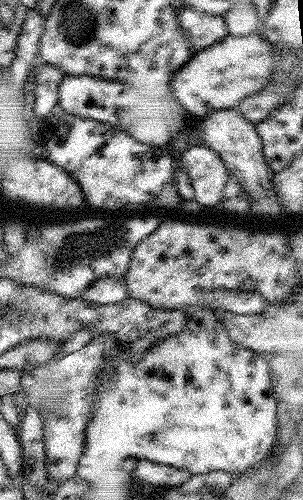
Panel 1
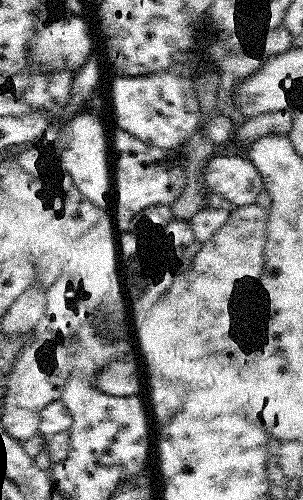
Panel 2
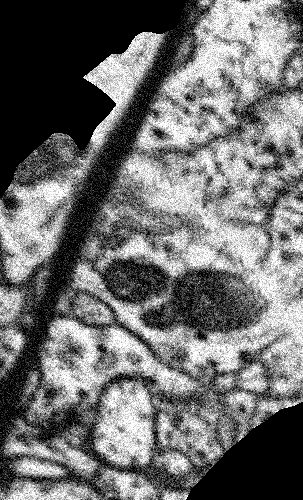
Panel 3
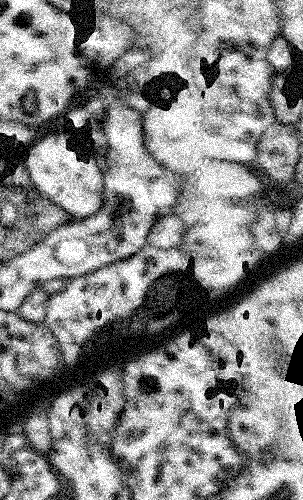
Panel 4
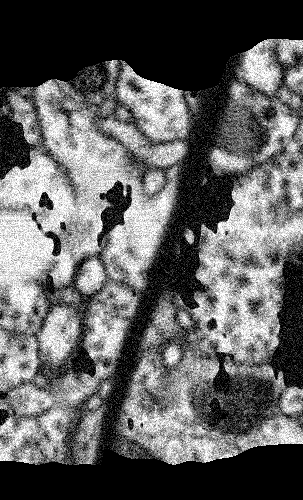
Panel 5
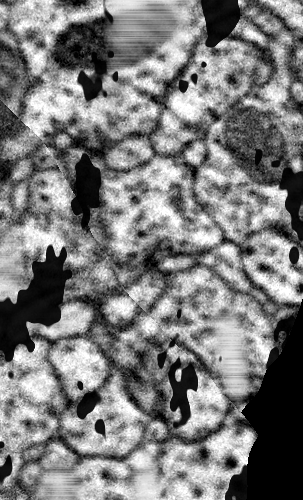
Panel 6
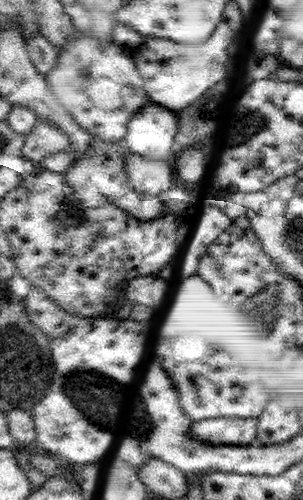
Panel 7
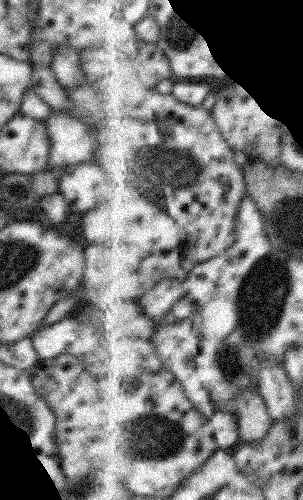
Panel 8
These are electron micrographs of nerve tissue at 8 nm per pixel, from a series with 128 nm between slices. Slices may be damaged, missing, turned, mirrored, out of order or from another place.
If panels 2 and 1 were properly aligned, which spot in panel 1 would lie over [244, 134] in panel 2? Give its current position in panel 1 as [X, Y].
[209, 126]

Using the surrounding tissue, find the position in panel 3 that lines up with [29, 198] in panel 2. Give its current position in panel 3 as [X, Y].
[195, 434]

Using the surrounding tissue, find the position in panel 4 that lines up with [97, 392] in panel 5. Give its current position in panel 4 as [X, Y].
[275, 230]

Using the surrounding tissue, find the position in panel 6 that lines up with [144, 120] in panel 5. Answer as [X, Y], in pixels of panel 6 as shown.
[254, 282]

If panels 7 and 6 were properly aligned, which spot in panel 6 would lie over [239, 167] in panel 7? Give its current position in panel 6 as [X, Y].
[193, 288]

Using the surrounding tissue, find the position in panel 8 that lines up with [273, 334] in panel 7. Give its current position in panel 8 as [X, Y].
[90, 464]

